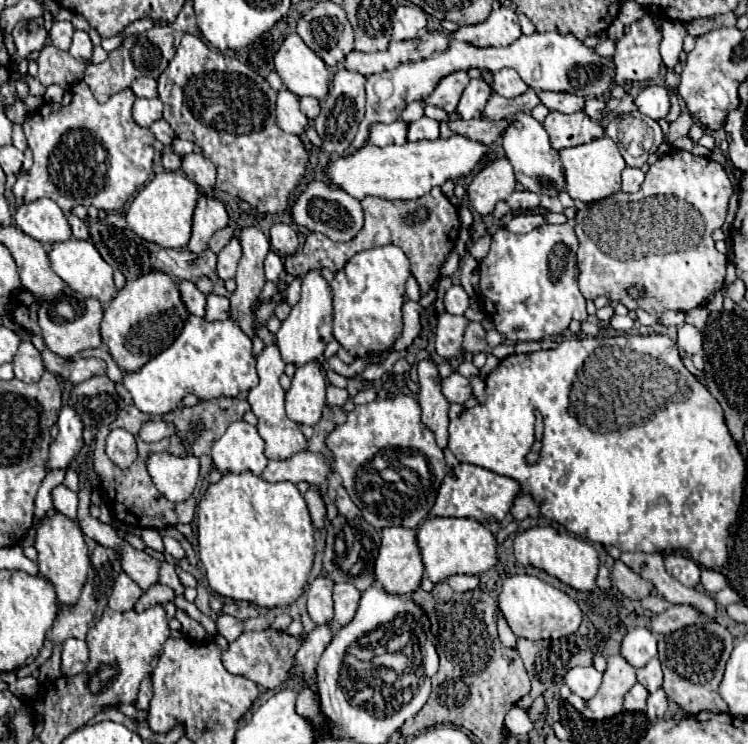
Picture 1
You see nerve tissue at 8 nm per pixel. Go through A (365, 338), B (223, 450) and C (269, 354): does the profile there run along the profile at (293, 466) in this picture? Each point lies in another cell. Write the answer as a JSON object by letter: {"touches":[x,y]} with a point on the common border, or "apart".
{"A":"apart","B":{"touches":[264,468]},"C":{"touches":[287,458]}}

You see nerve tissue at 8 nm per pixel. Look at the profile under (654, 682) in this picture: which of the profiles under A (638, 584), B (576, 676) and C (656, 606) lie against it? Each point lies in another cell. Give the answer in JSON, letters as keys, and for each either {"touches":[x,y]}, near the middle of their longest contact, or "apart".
{"A":"apart","B":"apart","C":"apart"}

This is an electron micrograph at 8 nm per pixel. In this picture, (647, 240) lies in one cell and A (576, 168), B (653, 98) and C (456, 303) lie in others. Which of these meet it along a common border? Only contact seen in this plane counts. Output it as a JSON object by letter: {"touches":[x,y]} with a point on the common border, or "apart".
{"A":{"touches":[603,198]},"B":"apart","C":"apart"}

